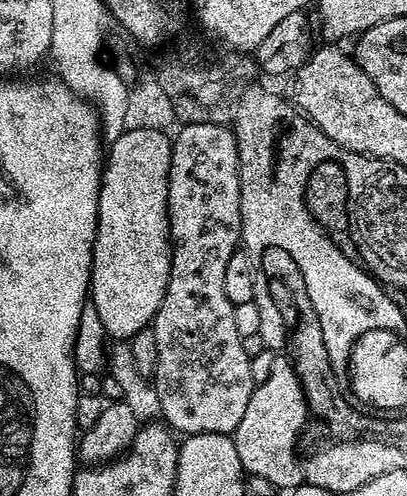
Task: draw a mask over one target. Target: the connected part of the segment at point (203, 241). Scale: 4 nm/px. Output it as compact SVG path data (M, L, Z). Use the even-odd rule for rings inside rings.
M210 122L183 125L173 135L166 211L170 217L172 247L170 279L152 323L159 353L152 385L160 396L161 417L171 431L182 436L233 435L248 408L255 382L250 371L251 358L244 352L243 335L238 332L238 322L234 319L236 308L228 300L228 292L224 292L224 268L228 268L228 260L232 260L242 241L238 142L229 125Z

